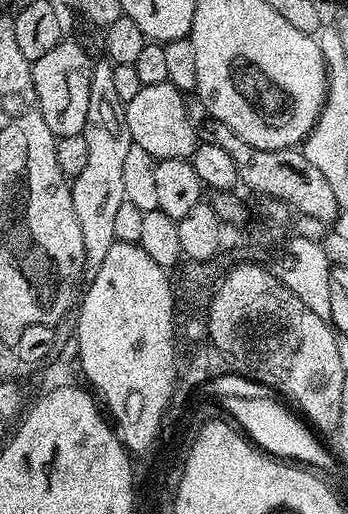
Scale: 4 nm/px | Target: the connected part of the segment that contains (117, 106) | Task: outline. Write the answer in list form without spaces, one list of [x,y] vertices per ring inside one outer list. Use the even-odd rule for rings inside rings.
[[[107,58],[97,59],[92,66],[90,78],[90,102],[92,107],[82,135],[86,138],[86,146],[90,154],[82,174],[71,181],[74,214],[78,214],[78,224],[82,226],[82,246],[84,247],[84,263],[89,269],[102,266],[110,246],[117,243],[114,232],[114,218],[117,217],[118,206],[125,201],[123,190],[123,166],[126,154],[133,144],[132,135],[126,126],[124,104],[114,90],[114,70],[112,61]]]

